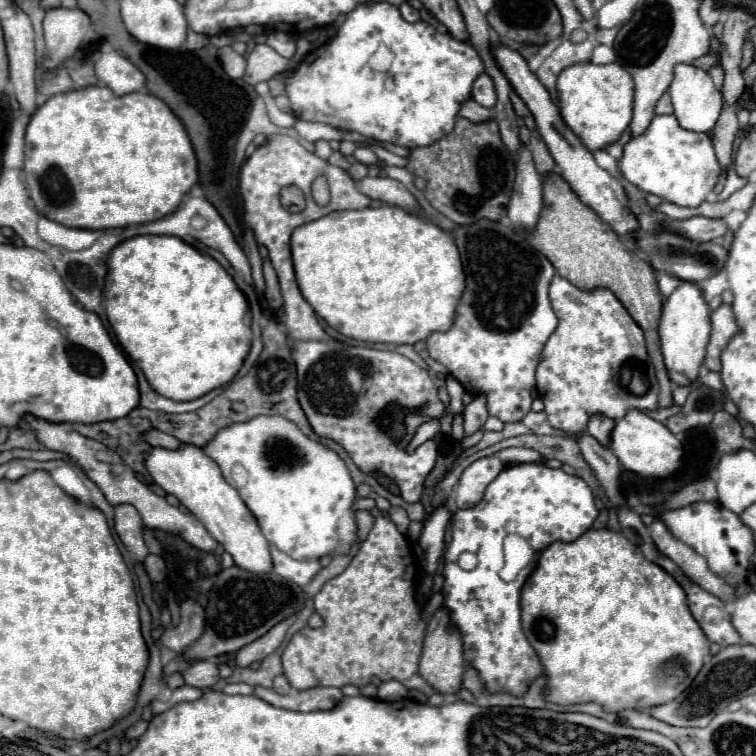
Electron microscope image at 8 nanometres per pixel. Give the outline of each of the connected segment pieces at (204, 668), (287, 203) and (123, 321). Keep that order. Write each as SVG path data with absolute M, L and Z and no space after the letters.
M197 661L183 671L183 679L185 679L185 685L207 689L219 681L219 671L213 661Z
M283 187L281 189L281 205L287 211L303 211L305 209L305 197L301 193L301 189L297 187Z
M139 235L133 239L127 239L123 243L119 243L111 255L109 255L109 273L107 273L109 281L105 285L105 311L107 311L107 319L117 335L117 341L121 343L121 347L125 349L125 353L133 359L133 363L145 373L149 385L161 393L163 397L169 397L173 401L193 401L197 397L203 397L205 393L227 385L237 371L241 369L249 349L251 349L251 315L249 315L249 305L245 295L239 291L239 287L235 285L233 277L209 255L201 255L195 247L187 245L185 241L181 241L179 237L171 237L171 235Z

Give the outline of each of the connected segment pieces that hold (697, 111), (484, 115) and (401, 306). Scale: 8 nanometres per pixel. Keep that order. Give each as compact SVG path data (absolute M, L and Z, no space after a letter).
M689 63L677 65L675 67L675 79L669 85L669 95L671 95L673 107L675 107L675 117L679 119L683 129L701 131L701 133L709 133L713 129L713 125L721 113L723 101L721 101L719 89L715 87L715 83L707 71L695 67L695 65L689 65Z
M469 99L461 105L461 111L459 111L461 117L473 121L473 123L481 123L481 121L491 121L493 119L493 113L491 109L485 109L483 105L477 105L477 101Z
M395 205L333 211L293 231L291 253L303 297L341 335L369 341L415 345L435 331L449 331L465 291L465 271L453 237L423 217Z

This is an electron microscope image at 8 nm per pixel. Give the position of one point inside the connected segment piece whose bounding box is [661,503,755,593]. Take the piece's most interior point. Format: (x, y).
(715, 532)

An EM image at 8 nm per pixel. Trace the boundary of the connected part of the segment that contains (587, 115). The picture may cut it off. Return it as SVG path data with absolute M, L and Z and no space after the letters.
M617 63L571 65L569 69L561 71L557 79L557 91L563 121L577 137L581 137L589 151L603 149L609 143L615 143L631 123L633 81L631 75Z

